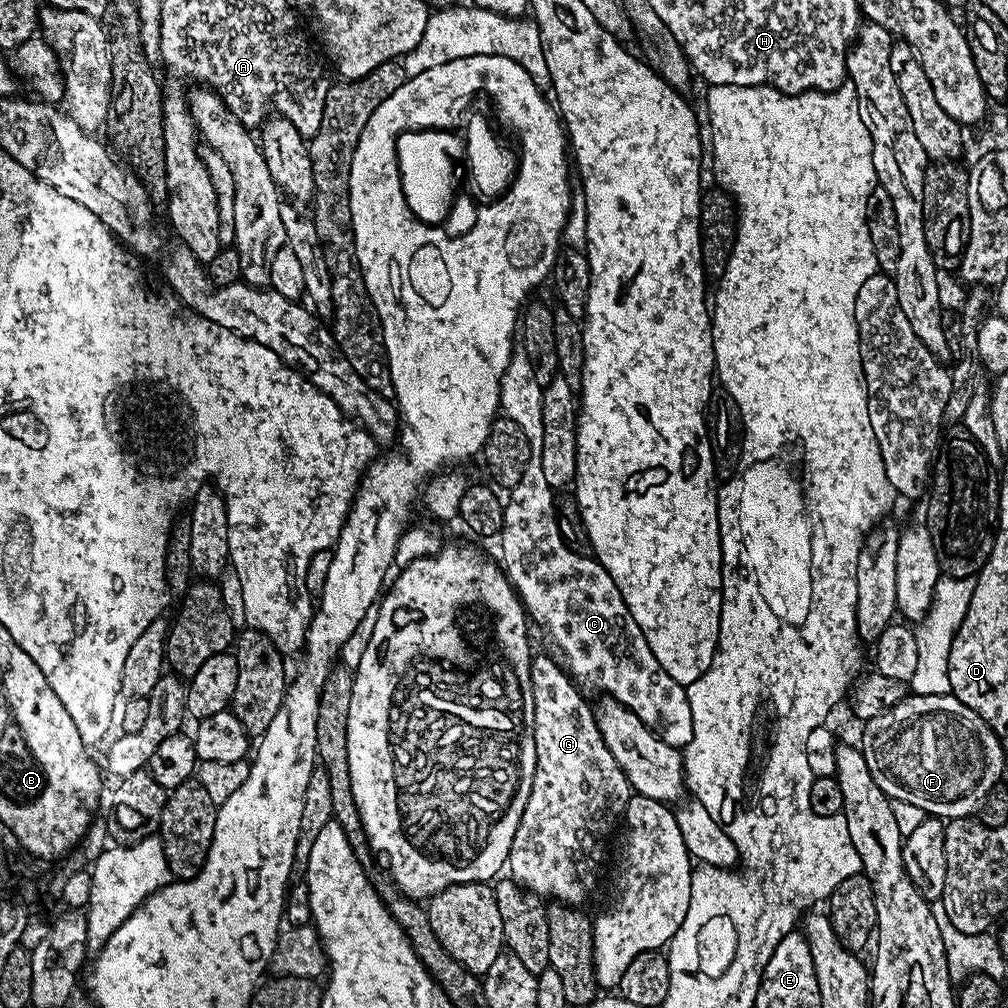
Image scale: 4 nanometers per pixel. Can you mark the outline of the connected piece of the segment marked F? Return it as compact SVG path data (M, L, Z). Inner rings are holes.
M908 694L904 700L878 714L877 717L863 721L862 728L864 728L864 733L860 736L858 747L860 753L866 758L866 766L870 766L870 778L874 778L874 782L878 782L878 786L886 793L889 800L893 802L901 800L902 803L909 804L912 808L917 808L920 814L927 814L929 817L939 818L945 822L971 817L979 809L980 805L983 804L986 794L990 794L992 789L1001 783L1000 775L1004 772L1006 749L1004 749L1002 742L994 734L994 730L990 725L977 712L970 710L970 706L958 702L958 698L954 695L918 696Z

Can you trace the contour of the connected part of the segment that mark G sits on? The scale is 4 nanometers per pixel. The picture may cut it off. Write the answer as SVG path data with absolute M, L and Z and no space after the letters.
M533 655L532 665L530 666L530 686L534 694L534 746L536 747L536 773L534 782L530 790L530 798L526 802L526 810L522 810L522 818L518 822L518 830L514 834L514 842L510 846L510 854L506 865L506 872L511 879L515 880L521 888L532 892L541 898L547 898L549 901L559 902L565 906L580 906L580 903L588 896L588 891L596 884L596 871L600 868L600 859L604 856L604 843L608 840L608 835L612 832L612 827L624 815L624 808L634 793L631 786L628 785L626 774L614 762L614 754L606 746L602 734L596 725L596 714L593 705L584 701L585 693L574 683L571 676L559 663L555 664L548 656Z

